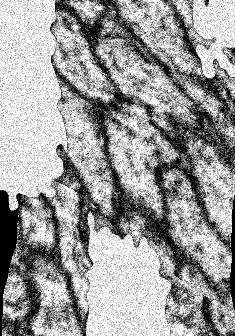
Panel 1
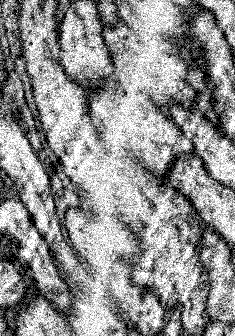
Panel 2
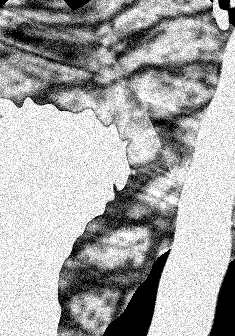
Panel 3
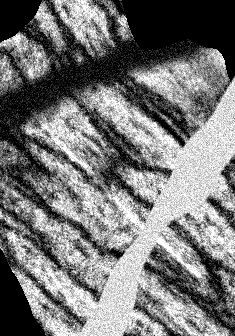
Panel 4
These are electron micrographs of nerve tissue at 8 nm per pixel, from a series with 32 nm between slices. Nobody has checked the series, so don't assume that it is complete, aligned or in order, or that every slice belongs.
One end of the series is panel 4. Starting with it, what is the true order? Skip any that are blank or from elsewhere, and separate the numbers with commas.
4, 1, 3, 2

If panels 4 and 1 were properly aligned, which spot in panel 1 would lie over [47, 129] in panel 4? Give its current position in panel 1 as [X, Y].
[150, 145]

